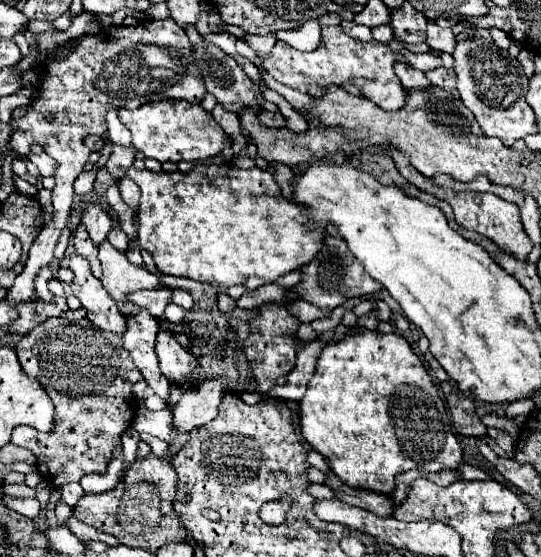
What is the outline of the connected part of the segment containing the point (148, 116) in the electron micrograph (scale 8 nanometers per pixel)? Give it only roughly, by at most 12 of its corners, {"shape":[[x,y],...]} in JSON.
{"shape":[[200,104],[118,110],[132,144],[158,162],[206,160],[230,146]]}

